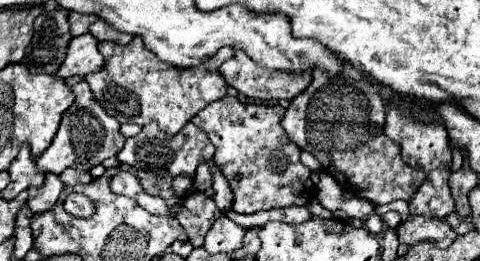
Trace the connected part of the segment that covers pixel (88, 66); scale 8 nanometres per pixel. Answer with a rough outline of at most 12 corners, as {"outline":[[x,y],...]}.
{"outline":[[86,33],[74,37],[58,77],[100,71],[104,57],[98,41]]}

